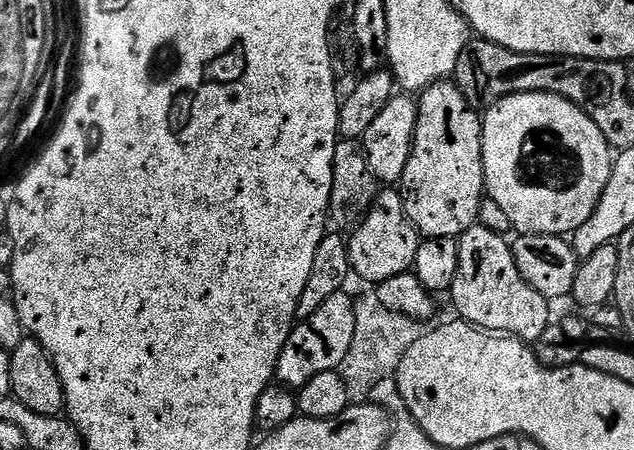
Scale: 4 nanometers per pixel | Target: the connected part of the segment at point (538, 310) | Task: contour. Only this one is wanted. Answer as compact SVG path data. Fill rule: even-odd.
M475 224L469 231L458 237L459 258L457 259L457 279L453 279L453 287L449 290L449 298L455 304L455 309L460 318L468 325L496 335L518 337L520 341L539 343L544 340L543 332L551 325L548 298L541 296L517 271L517 263L513 259L513 251L508 238L501 233L494 233Z

